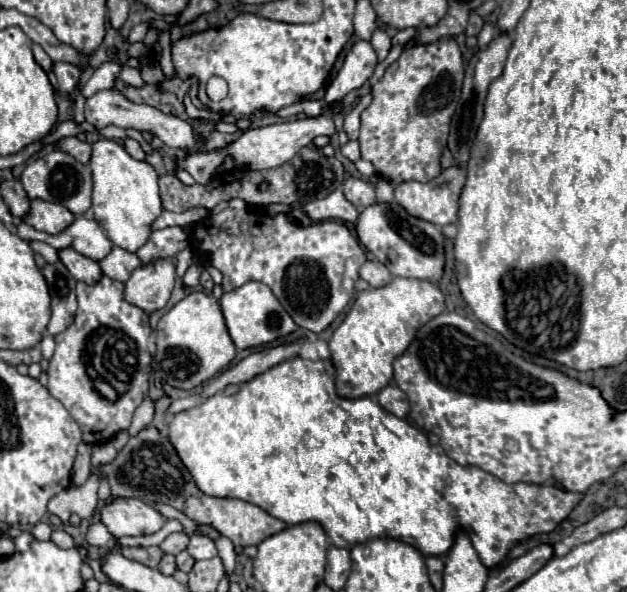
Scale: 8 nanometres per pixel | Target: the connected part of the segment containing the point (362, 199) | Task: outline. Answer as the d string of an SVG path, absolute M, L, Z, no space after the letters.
M347 178L343 184L343 194L359 210L375 204L375 188L359 178Z

